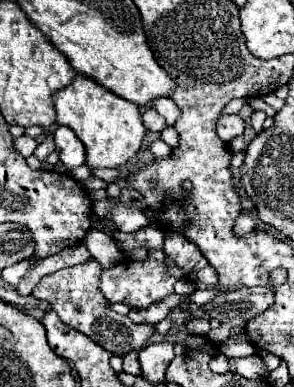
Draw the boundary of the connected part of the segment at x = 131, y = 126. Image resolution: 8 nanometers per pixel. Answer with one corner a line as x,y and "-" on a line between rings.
78,74
78,78
74,78
74,82
70,86
66,86
54,94
54,104
56,104
56,112
58,112
56,122
60,126
68,126
76,132
76,136
86,146
86,166
90,166
92,170
96,170
96,168
120,168
132,156
138,154
142,140
144,140
144,134
146,134
146,128
142,124
142,114
140,114
136,104
112,94
110,90
102,88
92,78
86,78
82,74

